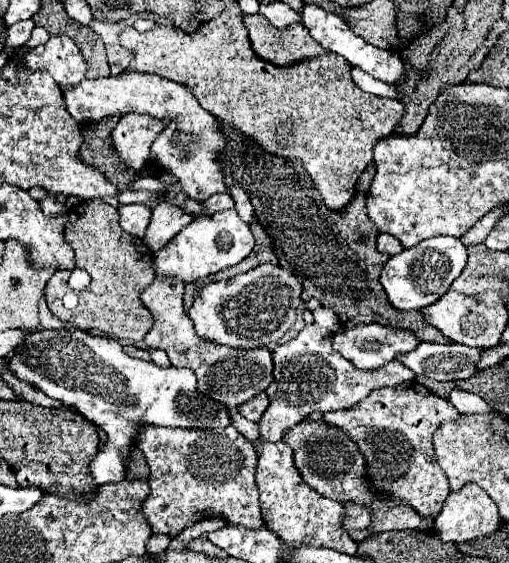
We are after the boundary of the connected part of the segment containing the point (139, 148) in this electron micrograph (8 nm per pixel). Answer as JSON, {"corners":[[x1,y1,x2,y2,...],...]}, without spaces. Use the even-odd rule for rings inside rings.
{"corners":[[128,113,120,119,116,129,112,131,114,149,128,167,138,171,148,161,150,145,166,125,168,119,154,119,150,115]]}

